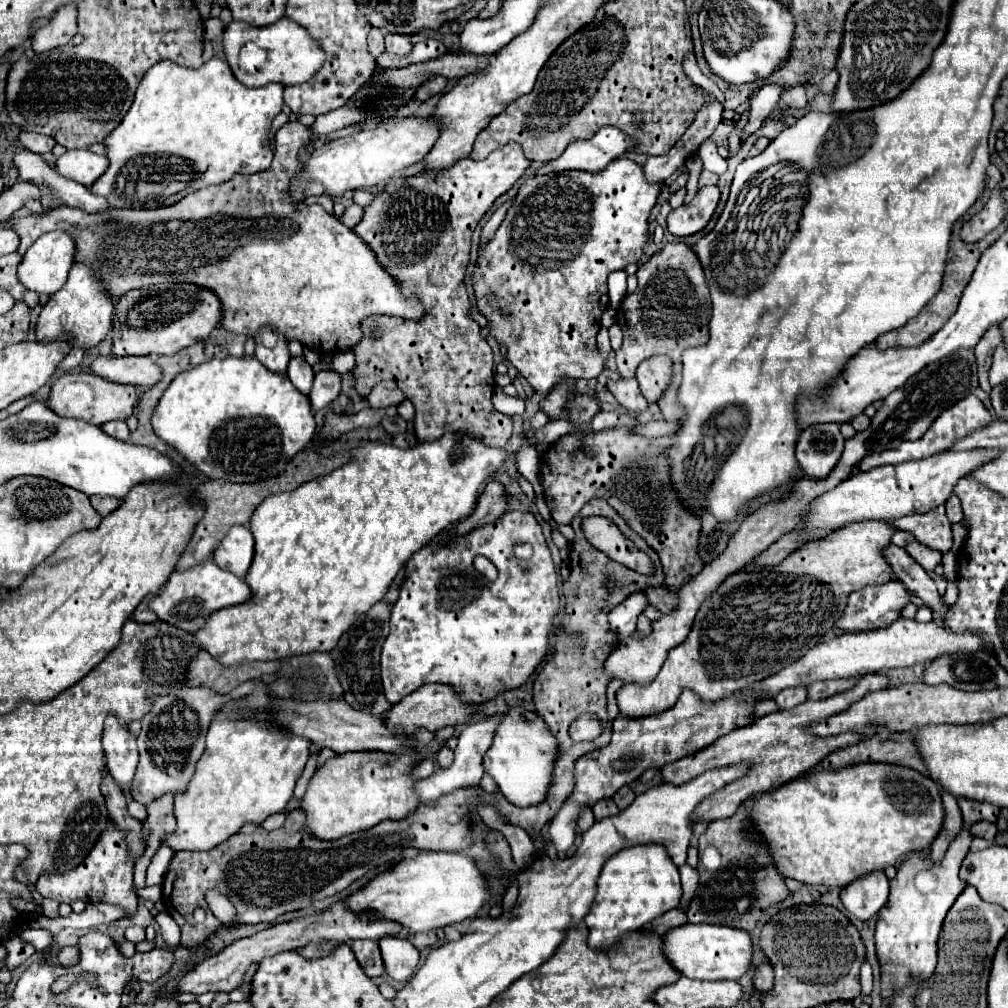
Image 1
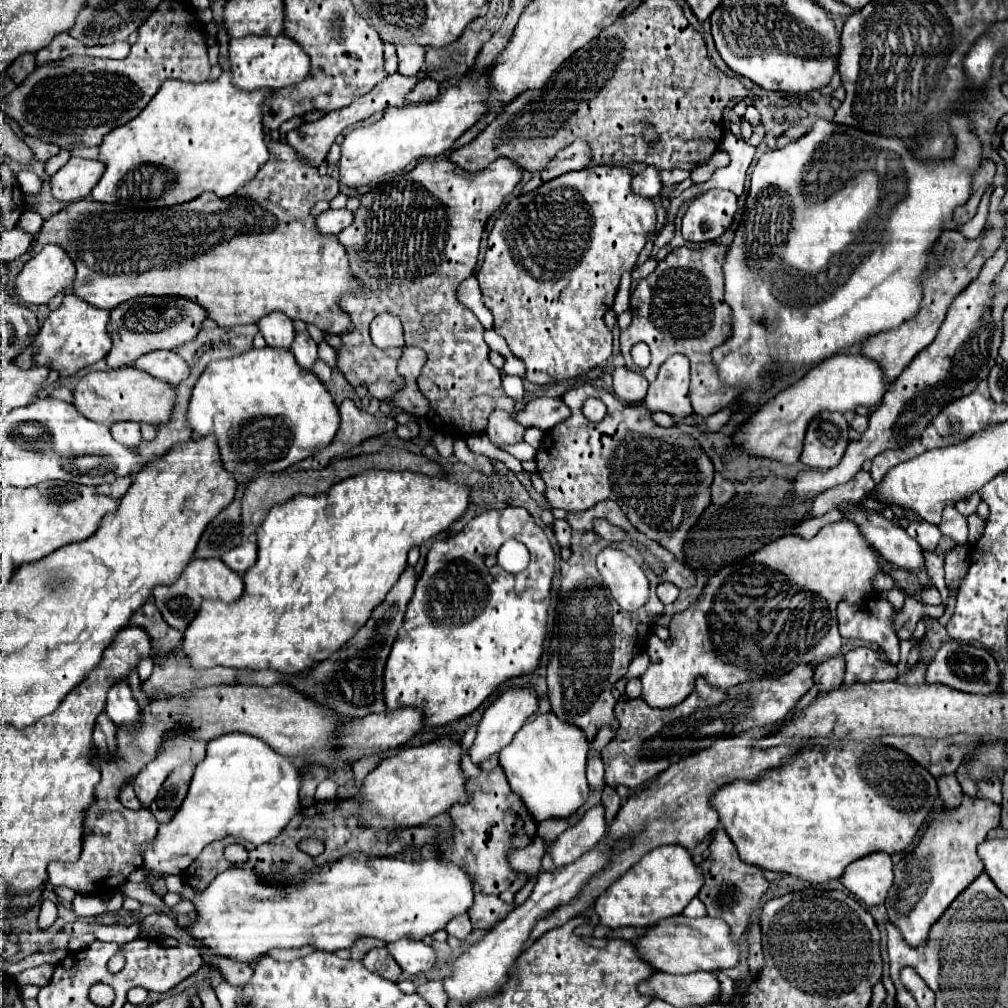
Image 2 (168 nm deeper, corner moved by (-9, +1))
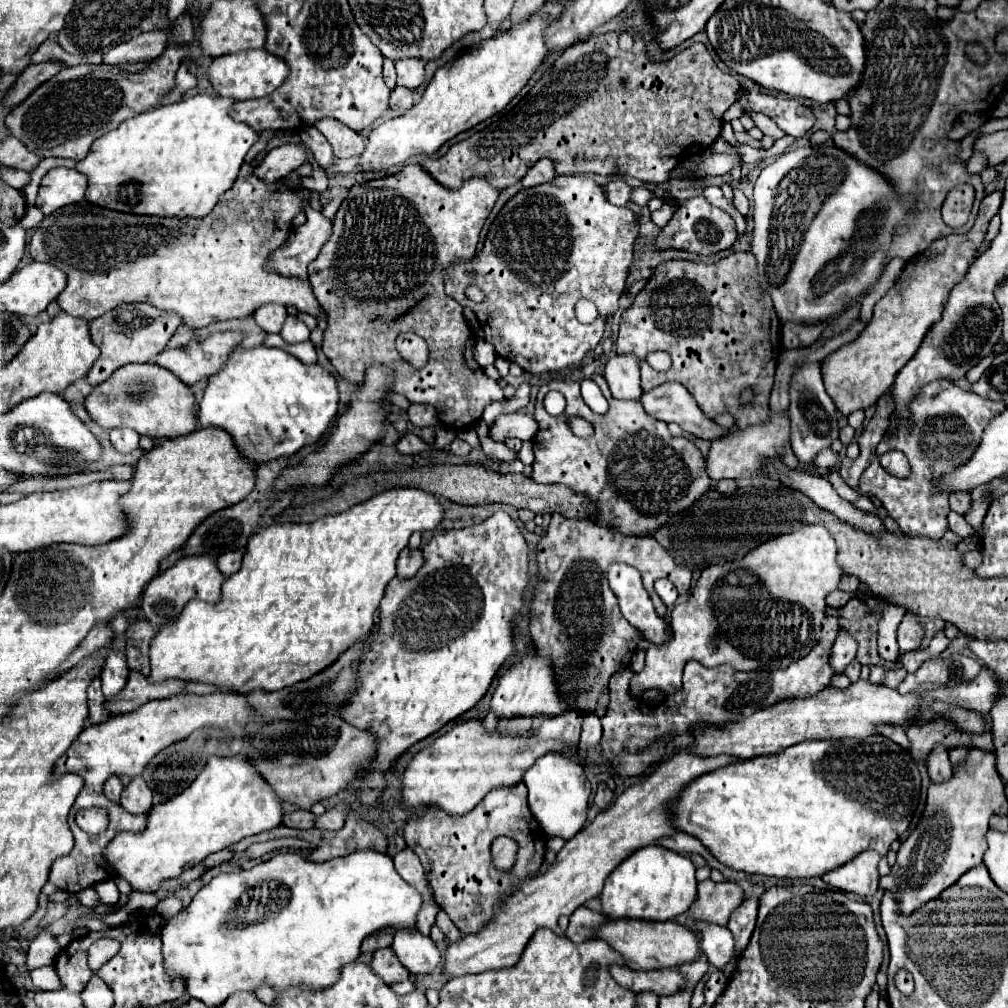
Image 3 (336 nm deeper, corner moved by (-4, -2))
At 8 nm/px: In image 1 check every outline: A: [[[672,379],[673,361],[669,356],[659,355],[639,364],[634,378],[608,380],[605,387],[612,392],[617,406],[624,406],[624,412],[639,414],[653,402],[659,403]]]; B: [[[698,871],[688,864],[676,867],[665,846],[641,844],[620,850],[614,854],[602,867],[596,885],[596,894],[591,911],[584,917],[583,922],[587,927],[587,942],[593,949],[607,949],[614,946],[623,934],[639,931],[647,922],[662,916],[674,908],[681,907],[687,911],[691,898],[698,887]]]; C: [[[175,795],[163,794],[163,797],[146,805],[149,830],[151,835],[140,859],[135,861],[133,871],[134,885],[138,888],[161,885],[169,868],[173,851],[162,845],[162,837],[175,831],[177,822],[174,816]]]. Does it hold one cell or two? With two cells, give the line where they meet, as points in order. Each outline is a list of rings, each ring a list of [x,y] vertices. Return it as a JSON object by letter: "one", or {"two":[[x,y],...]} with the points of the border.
{"A":{"two":[[634,378],[640,393],[648,405]]},"B":{"two":[[679,867],[678,873],[682,889],[679,906]]},"C":{"two":[[161,844],[153,853],[147,866],[144,879],[145,885]]}}

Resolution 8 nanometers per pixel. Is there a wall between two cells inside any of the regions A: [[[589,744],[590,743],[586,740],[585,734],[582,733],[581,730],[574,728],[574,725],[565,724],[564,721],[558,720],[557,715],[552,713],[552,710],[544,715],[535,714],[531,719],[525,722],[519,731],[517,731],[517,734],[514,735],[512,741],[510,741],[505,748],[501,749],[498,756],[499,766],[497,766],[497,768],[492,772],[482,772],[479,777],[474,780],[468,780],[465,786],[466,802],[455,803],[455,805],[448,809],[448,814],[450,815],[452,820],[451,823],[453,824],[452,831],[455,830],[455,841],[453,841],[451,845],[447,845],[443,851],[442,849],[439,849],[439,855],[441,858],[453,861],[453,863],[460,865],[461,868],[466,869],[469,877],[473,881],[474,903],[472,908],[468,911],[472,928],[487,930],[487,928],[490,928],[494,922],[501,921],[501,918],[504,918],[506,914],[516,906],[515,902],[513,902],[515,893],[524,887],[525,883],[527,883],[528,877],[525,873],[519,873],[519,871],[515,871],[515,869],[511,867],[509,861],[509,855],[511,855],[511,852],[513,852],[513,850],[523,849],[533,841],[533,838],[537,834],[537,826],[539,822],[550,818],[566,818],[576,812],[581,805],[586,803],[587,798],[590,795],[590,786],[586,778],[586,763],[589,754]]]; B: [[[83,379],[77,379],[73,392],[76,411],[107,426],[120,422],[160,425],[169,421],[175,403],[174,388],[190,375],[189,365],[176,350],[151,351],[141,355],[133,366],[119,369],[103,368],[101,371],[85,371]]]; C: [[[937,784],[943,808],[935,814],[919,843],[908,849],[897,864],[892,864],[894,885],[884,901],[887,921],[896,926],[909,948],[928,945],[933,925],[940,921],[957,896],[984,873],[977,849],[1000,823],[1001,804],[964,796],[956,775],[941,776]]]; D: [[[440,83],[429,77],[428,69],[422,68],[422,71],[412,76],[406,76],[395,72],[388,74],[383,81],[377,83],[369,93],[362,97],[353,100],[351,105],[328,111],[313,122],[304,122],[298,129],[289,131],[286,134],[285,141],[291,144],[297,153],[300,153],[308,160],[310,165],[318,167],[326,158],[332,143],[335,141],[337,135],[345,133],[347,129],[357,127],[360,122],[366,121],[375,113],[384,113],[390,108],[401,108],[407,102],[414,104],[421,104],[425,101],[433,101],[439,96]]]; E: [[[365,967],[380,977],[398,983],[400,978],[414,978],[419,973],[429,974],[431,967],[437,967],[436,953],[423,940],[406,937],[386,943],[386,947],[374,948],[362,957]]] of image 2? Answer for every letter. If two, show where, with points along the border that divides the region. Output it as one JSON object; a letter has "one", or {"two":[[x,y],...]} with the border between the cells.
{"A":{"two":[[499,765],[512,792],[525,807],[526,811],[538,822]]},"B":{"two":[[131,366],[139,368],[174,387]]},"C":{"two":[[964,796],[955,809],[951,811],[942,809]]},"D":{"two":[[428,77],[426,76],[407,95],[408,101]]},"E":{"two":[[386,947],[386,950],[397,963],[403,975]]}}

